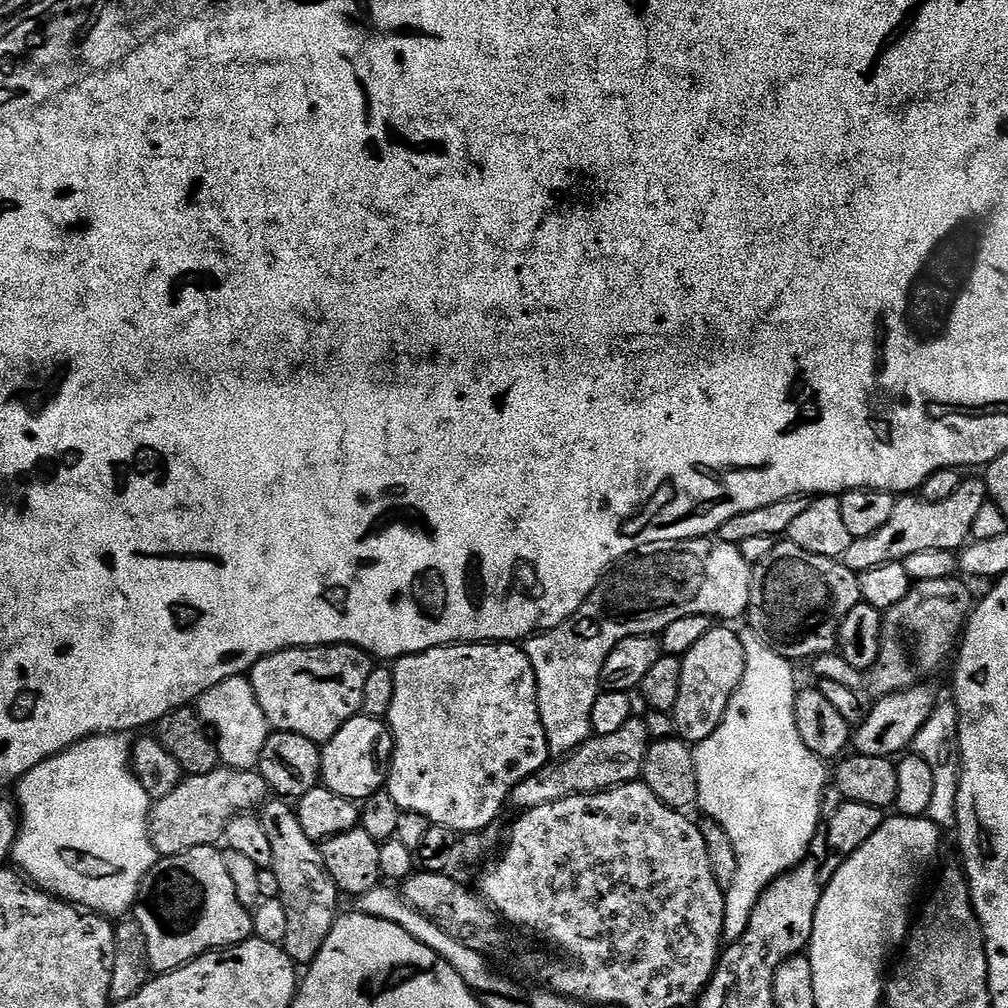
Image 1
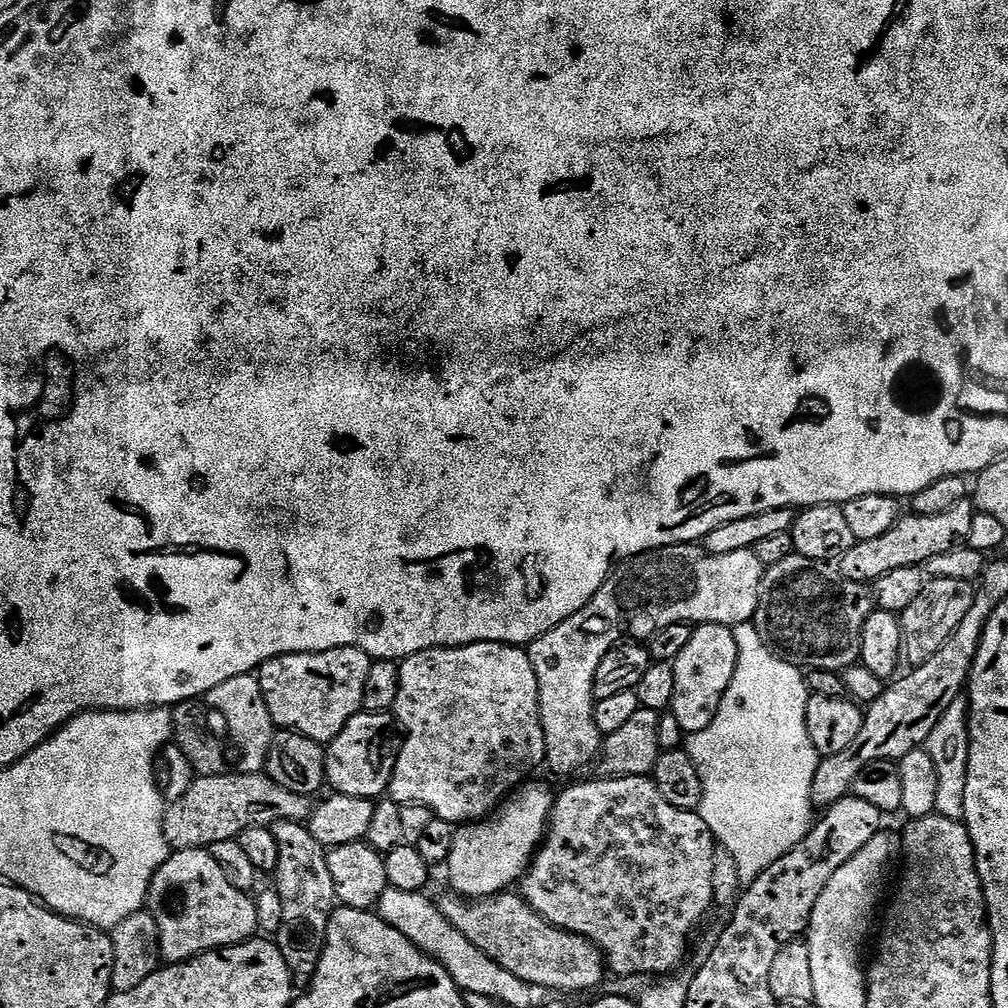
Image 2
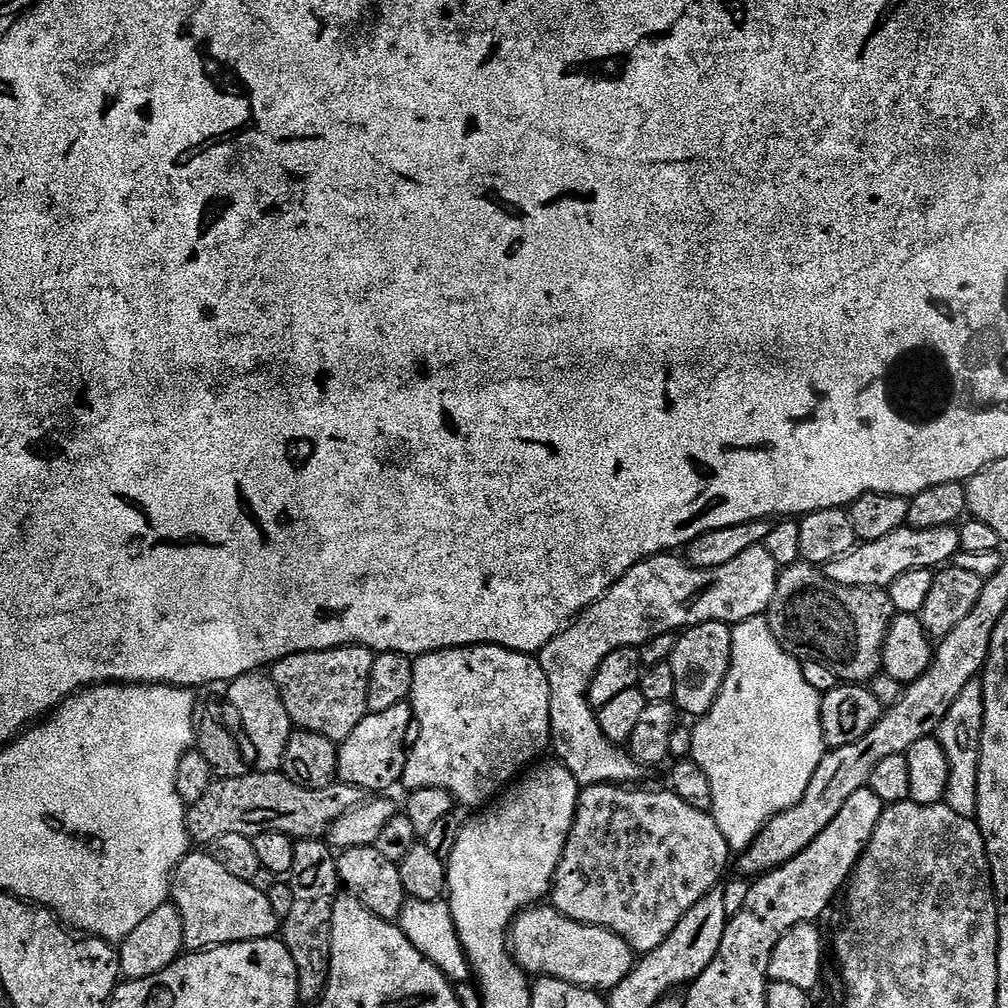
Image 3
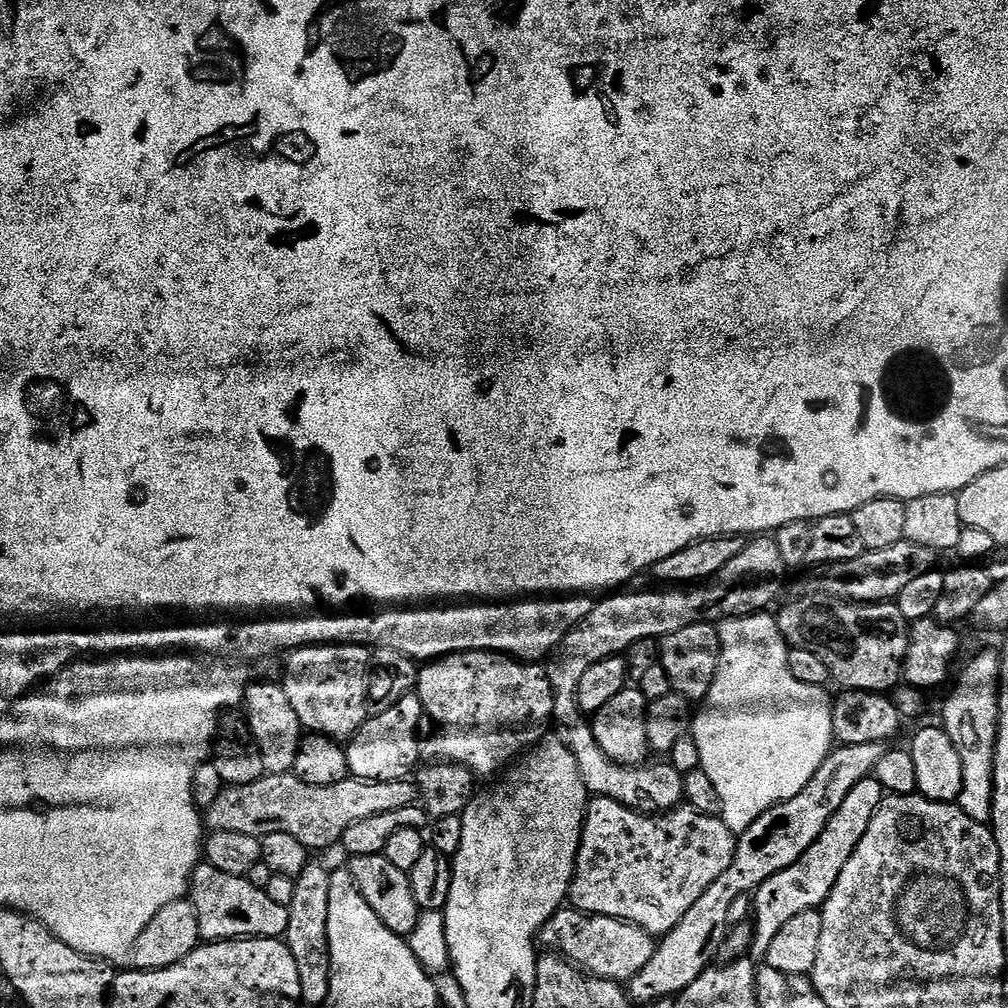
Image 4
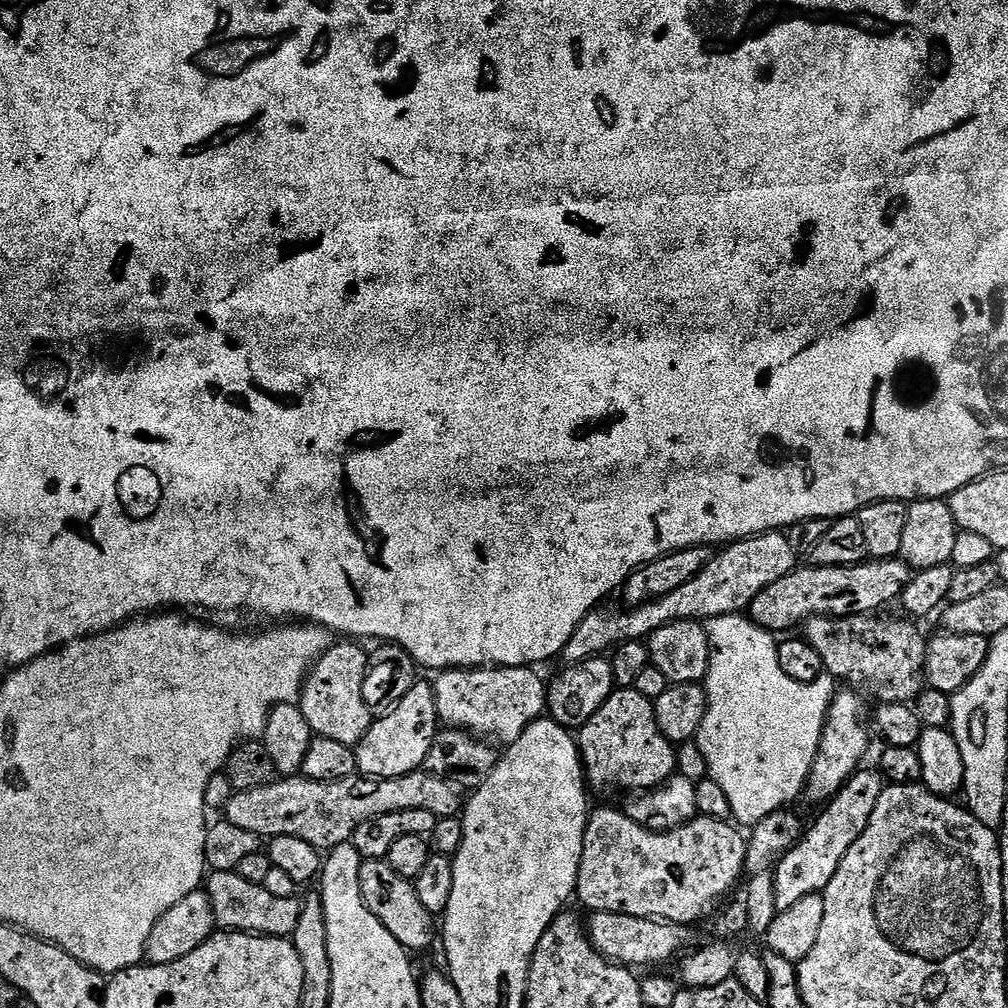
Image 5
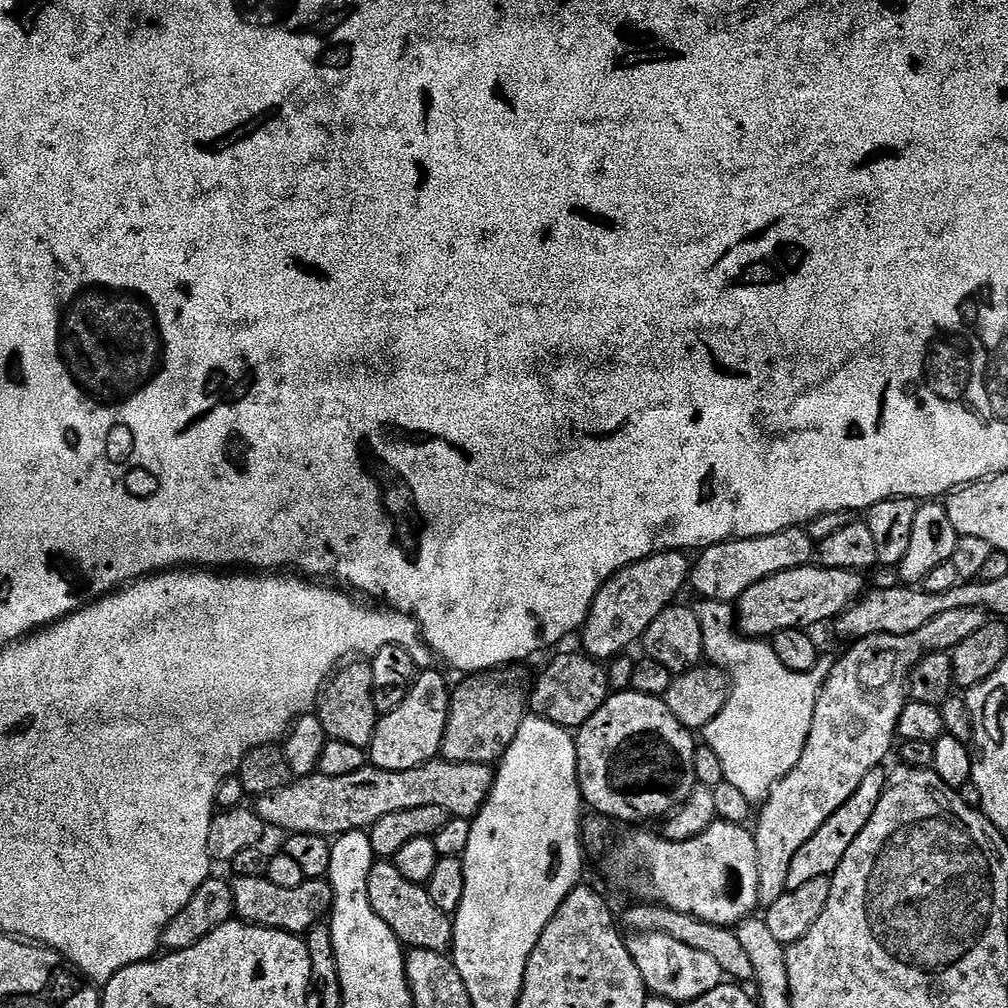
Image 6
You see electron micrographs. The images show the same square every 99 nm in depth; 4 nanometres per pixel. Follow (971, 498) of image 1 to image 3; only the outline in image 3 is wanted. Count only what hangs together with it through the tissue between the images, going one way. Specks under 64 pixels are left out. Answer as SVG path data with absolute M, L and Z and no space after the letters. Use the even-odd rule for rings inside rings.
M905 526L894 530L894 534L886 534L886 538L878 538L878 542L861 543L842 558L830 562L826 566L826 575L829 580L842 586L886 590L895 580L902 578L902 574L923 568L939 569L955 561L959 552L959 527L942 526L934 530L918 530Z

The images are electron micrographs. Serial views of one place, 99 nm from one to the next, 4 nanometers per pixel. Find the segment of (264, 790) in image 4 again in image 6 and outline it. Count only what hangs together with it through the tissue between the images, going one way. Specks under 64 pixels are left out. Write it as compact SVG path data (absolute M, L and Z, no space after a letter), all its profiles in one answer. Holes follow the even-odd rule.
M437 758L418 766L414 770L382 770L366 766L343 778L330 778L313 774L293 779L282 790L271 792L255 801L254 811L269 829L281 828L284 834L318 834L335 838L347 832L371 829L378 818L386 814L398 814L398 810L418 810L418 806L442 806L452 818L475 818L481 806L488 801L492 789L494 772L486 764L459 764L453 760Z

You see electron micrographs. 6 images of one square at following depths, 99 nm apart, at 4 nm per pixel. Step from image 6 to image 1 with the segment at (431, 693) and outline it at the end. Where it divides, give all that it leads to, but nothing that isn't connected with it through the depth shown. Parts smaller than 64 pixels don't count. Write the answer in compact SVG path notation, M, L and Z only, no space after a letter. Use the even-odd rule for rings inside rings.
M363 714L350 718L328 740L323 741L320 749L320 779L323 787L347 800L363 802L376 792L381 791L388 783L388 770L392 767L392 729L379 716Z

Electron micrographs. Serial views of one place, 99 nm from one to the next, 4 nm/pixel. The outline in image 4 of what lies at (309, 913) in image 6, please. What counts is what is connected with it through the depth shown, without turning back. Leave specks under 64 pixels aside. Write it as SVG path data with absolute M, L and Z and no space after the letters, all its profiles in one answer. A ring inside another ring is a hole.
M207 862L197 864L192 871L190 899L196 911L198 930L205 941L283 937L288 925L288 906L273 902L267 890L250 881L248 876L226 874Z

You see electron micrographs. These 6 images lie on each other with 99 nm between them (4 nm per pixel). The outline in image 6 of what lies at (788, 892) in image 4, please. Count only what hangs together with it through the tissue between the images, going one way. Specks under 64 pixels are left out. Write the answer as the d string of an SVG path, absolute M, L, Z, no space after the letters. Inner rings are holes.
M884 766L870 770L870 774L862 778L862 786L858 786L858 790L850 794L848 801L838 806L838 810L834 810L834 814L830 814L826 822L822 822L814 838L810 838L810 842L806 842L806 846L802 846L798 854L794 854L794 862L790 862L789 889L806 886L806 882L812 882L814 878L831 877L842 858L846 858L846 850L854 846L854 838L858 838L858 834L866 830L866 822L870 822L885 788L888 787L888 773L889 769Z

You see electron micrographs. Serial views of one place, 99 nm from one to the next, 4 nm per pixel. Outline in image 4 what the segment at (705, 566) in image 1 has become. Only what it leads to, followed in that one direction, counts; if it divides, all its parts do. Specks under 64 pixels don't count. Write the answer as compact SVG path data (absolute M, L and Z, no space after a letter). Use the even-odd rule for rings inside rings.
M752 538L745 543L736 558L726 562L726 566L722 566L722 570L718 570L718 574L708 580L688 582L683 586L644 588L641 592L620 590L605 595L599 602L593 603L586 618L579 620L564 635L546 664L550 686L554 690L554 732L568 747L570 754L574 754L574 762L578 762L578 774L592 796L614 798L614 802L630 810L655 816L681 807L684 799L684 773L674 770L674 766L667 762L619 764L602 754L602 748L598 742L594 742L589 717L578 706L576 691L578 682L582 682L582 674L586 674L594 662L626 653L640 639L659 641L674 634L674 630L682 630L686 626L711 624L765 611L776 592L780 575L785 575L785 572L782 554L778 554L775 539Z

